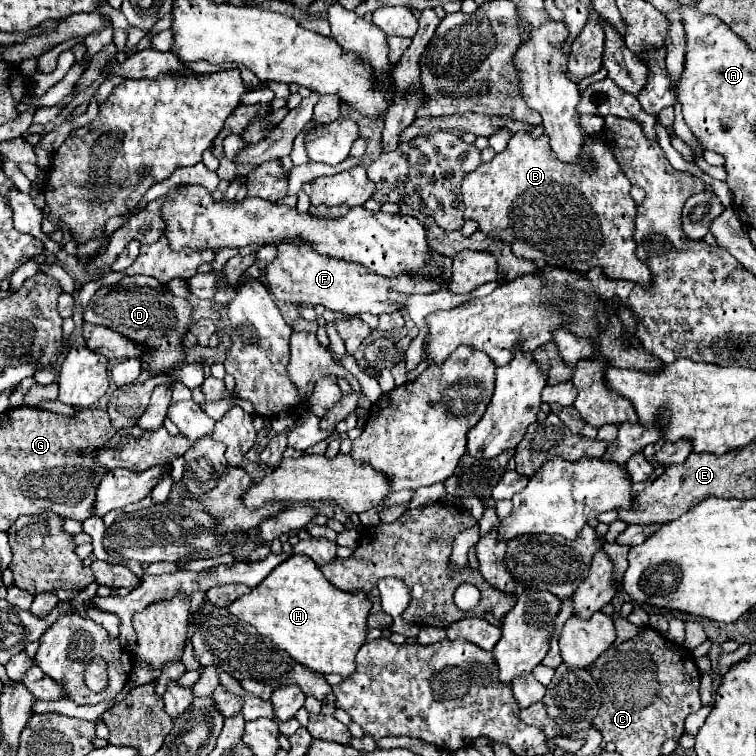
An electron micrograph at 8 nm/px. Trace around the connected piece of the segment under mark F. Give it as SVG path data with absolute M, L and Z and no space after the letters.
M294 239L288 243L276 243L278 249L276 257L266 263L264 275L266 285L272 289L272 295L284 303L310 303L310 305L324 305L330 311L340 311L346 315L358 315L370 311L372 315L400 311L400 307L388 303L388 289L396 289L402 293L432 293L438 291L440 279L424 279L412 275L398 275L398 277L382 277L360 263L334 259L330 255L318 253L310 241Z

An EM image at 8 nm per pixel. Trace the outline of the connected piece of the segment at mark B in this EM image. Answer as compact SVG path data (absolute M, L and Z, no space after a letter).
M518 131L510 137L508 141L508 147L502 151L502 153L496 153L494 159L490 163L482 163L478 169L474 169L472 173L468 173L464 179L462 179L462 201L466 205L466 211L464 211L464 217L466 219L474 219L478 223L478 229L484 233L484 235L494 235L498 237L500 241L508 243L512 247L512 253L516 257L524 257L524 259L530 259L530 261L538 261L538 259L544 259L548 265L552 267L560 267L560 269L568 269L568 271L576 271L580 275L586 275L592 267L600 267L602 273L608 277L608 279L624 279L624 281L632 281L640 287L652 287L652 273L648 269L648 265L644 261L640 261L636 257L636 243L634 243L634 219L636 219L636 201L632 201L632 195L630 195L630 181L628 177L622 173L620 165L616 163L612 151L600 143L600 141L590 141L584 145L584 157L592 161L592 169L586 171L582 167L572 167L570 163L562 163L560 159L556 159L554 151L550 149L550 143L548 143L548 137L546 135L540 135L538 139L532 139L528 133L524 131Z

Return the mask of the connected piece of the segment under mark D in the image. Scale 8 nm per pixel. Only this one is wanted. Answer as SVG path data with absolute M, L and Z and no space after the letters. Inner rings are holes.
M134 275L124 277L120 283L102 287L90 299L84 309L84 321L94 325L104 325L126 339L148 349L148 361L144 363L150 375L168 373L180 361L184 361L184 337L190 331L192 323L192 305L184 299L176 299L168 285L156 281L154 277ZM170 303L170 305L168 305Z

